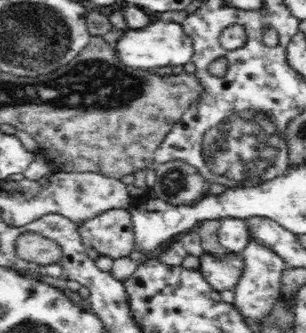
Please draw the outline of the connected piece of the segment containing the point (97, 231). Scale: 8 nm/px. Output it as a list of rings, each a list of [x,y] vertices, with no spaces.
[[[112,208],[76,224],[82,243],[110,259],[129,256],[134,250],[133,225],[126,209]]]

